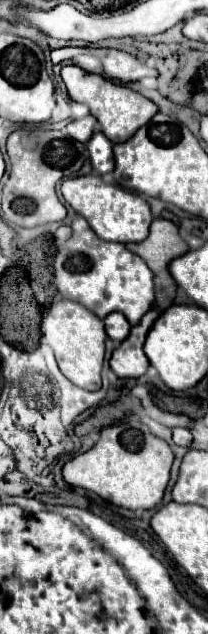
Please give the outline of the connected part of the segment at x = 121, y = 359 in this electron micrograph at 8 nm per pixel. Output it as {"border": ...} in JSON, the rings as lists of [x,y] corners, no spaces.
{"border":[[[151,309],[149,313],[145,313],[145,317],[141,319],[139,325],[131,327],[129,337],[113,351],[111,357],[111,369],[115,371],[117,377],[125,379],[125,377],[141,377],[147,367],[149,367],[149,359],[143,353],[143,343],[147,337],[147,331],[151,329],[153,321],[159,317],[157,309]]]}

